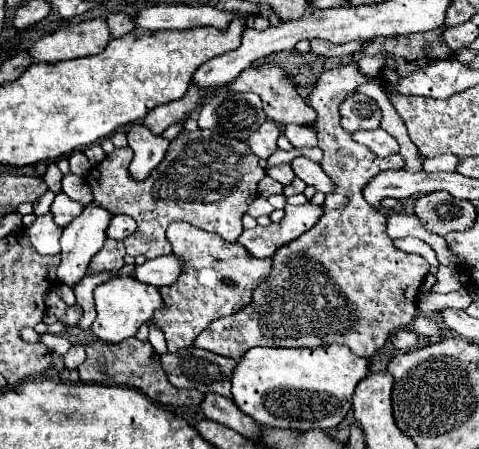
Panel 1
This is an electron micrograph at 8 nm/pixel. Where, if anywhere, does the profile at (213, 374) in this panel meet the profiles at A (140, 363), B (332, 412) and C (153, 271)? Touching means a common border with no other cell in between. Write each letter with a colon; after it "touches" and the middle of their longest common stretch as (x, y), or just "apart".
A: touches (172, 384)
B: touches (230, 380)
C: apart

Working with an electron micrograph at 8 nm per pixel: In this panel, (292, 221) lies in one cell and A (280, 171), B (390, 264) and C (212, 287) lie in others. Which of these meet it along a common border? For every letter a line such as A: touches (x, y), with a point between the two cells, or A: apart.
A: apart
B: touches (301, 234)
C: touches (251, 254)

